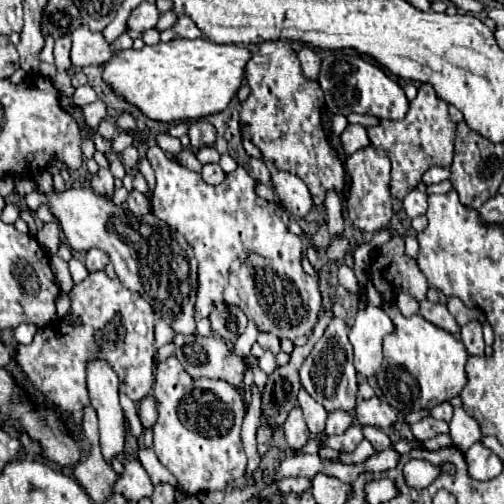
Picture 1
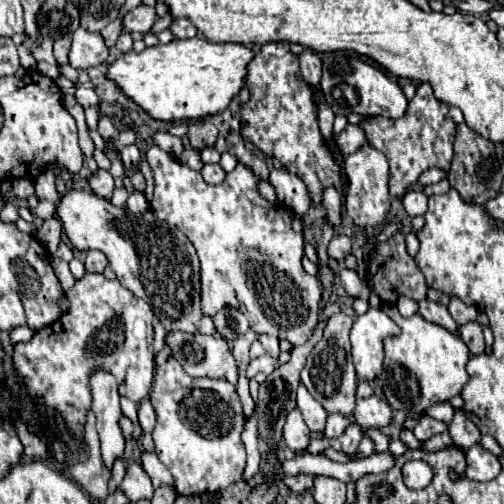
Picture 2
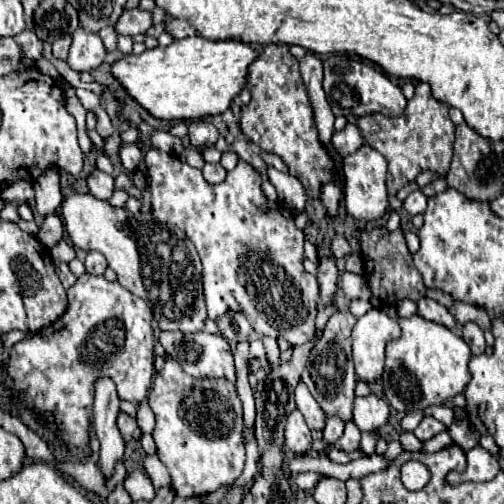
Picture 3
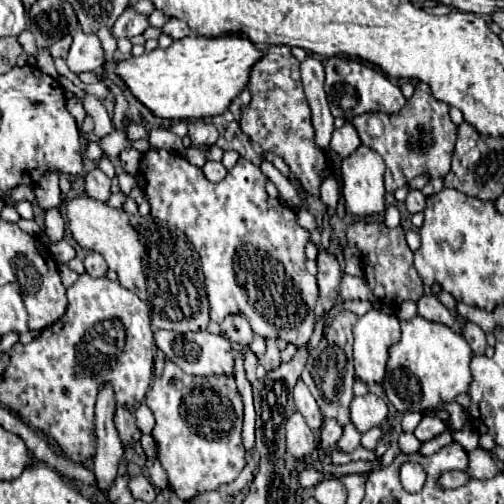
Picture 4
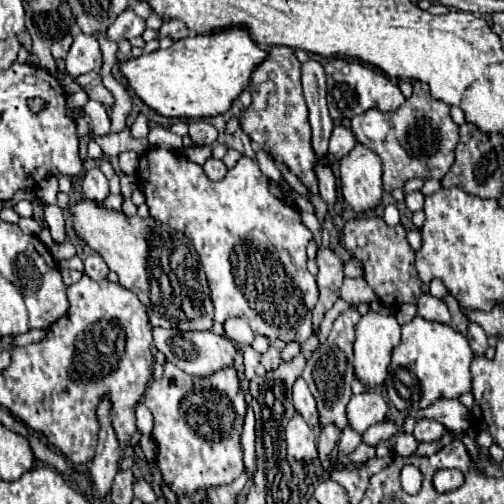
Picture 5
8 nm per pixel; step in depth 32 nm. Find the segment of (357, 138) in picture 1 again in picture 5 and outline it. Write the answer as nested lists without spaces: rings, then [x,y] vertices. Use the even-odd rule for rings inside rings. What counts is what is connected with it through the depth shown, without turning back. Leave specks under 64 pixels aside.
[[[334,126],[332,136],[330,136],[330,154],[336,158],[346,156],[356,144],[356,138],[352,134],[352,130],[342,128],[342,126]]]

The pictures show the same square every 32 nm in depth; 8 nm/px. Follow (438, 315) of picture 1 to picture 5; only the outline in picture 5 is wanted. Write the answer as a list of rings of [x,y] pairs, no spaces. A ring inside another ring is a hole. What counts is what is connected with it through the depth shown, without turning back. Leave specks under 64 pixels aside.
[[[422,294],[418,300],[418,314],[426,320],[432,322],[442,322],[442,324],[452,324],[450,312],[446,304],[440,298],[434,298],[432,294]]]

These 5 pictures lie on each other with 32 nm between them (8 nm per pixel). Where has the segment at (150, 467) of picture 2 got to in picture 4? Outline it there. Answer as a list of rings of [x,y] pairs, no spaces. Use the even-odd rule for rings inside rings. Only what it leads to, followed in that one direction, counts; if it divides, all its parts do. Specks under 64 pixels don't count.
[[[150,458],[150,460],[146,460],[146,468],[148,468],[148,474],[150,474],[150,480],[152,480],[152,484],[156,486],[156,488],[166,488],[168,486],[168,480],[166,480],[166,472],[164,472],[164,468],[160,466],[160,462],[156,460],[156,458]]]

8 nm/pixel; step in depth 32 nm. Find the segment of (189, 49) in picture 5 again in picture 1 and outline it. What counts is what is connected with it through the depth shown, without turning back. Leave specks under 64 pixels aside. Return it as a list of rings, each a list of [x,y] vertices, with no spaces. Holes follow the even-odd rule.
[[[174,38],[142,50],[122,50],[104,68],[104,80],[138,106],[148,118],[160,122],[198,120],[222,112],[236,96],[244,80],[246,62],[252,58],[246,46],[216,44],[206,38]]]

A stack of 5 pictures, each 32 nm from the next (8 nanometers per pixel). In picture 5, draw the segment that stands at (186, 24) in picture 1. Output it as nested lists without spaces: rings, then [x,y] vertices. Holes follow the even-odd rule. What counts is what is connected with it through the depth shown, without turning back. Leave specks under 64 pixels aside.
[[[170,20],[170,22],[164,22],[162,28],[158,30],[158,38],[172,38],[172,40],[182,40],[186,38],[190,32],[188,28],[180,22],[180,20]]]

